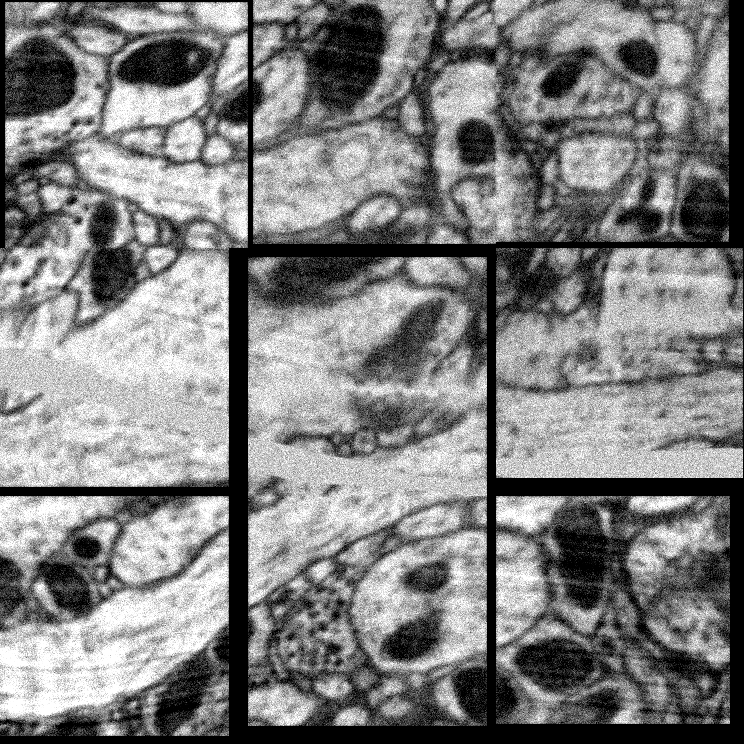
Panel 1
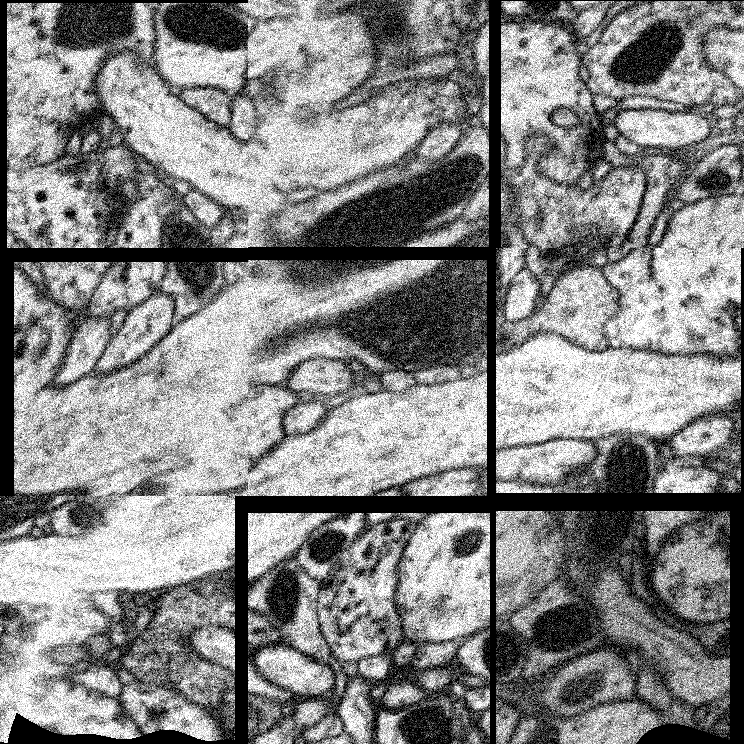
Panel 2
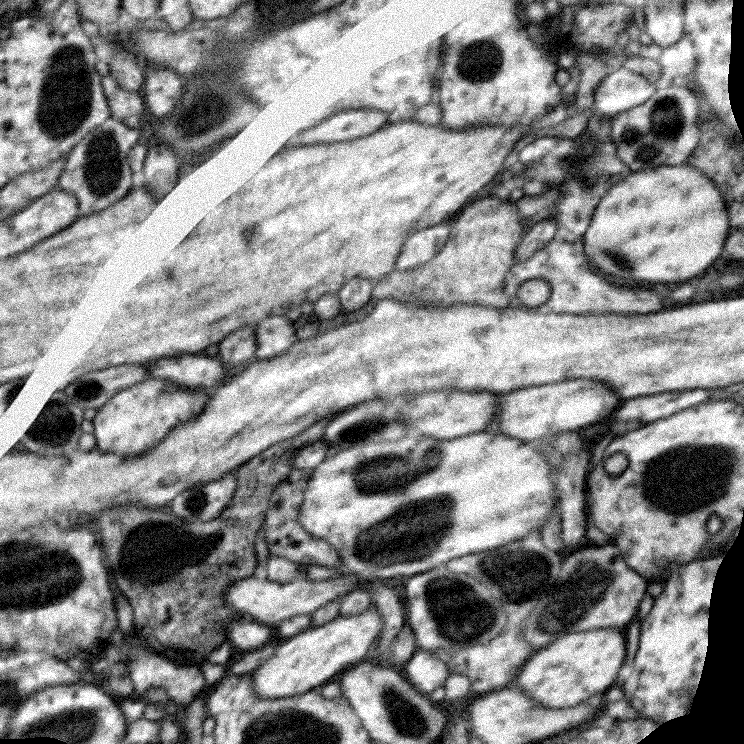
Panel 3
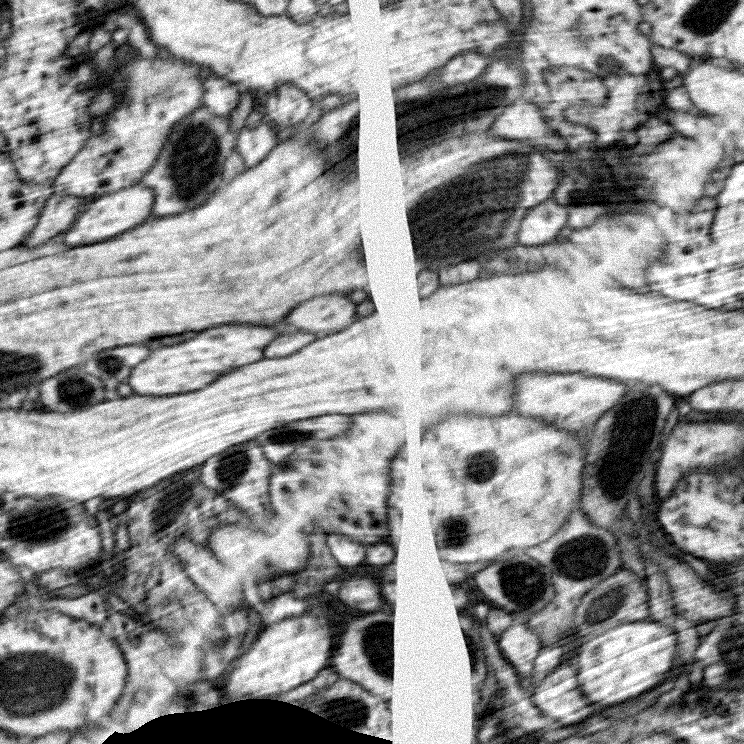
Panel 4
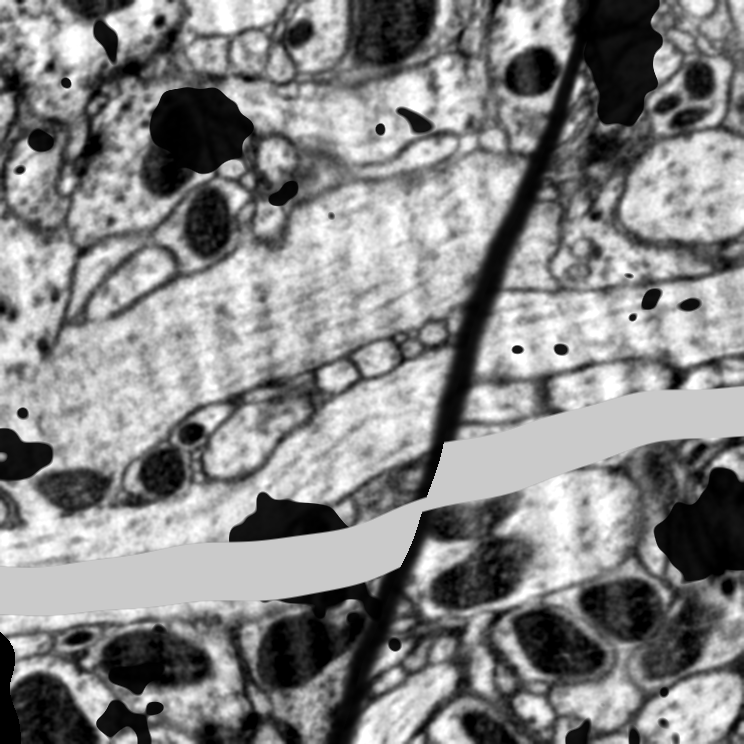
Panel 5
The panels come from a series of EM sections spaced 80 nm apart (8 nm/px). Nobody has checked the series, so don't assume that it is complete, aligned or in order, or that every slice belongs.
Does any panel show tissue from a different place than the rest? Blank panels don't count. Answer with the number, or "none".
none

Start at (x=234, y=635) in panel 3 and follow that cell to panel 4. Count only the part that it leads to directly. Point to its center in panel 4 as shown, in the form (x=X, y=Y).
(x=202, y=567)

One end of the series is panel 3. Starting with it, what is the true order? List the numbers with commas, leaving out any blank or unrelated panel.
3, 5, 1, 4, 2

